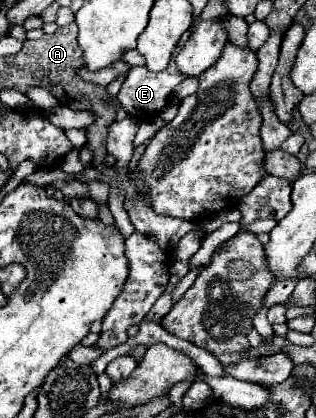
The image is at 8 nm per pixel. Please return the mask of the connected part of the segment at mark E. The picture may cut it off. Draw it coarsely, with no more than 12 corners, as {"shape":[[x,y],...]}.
{"shape":[[173,50],[159,74],[127,72],[117,98],[131,118],[157,116],[185,80]]}

